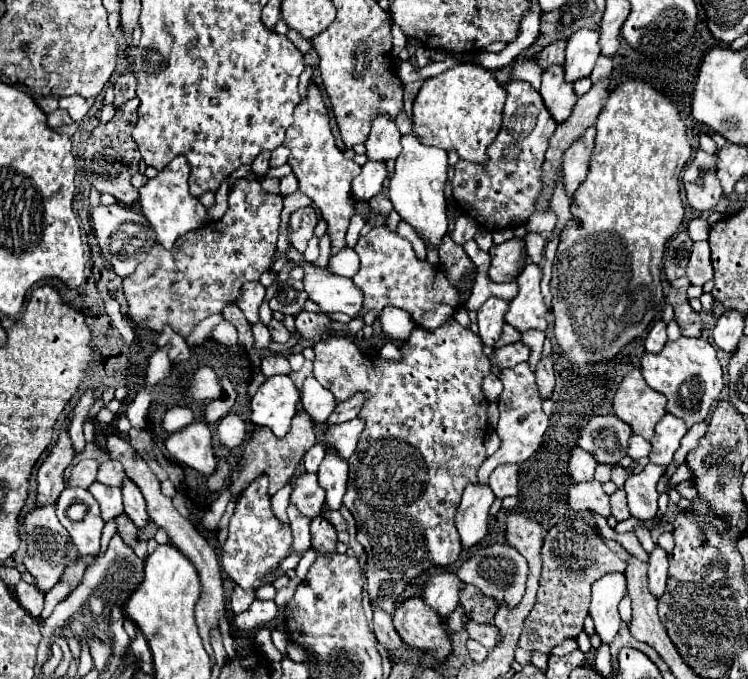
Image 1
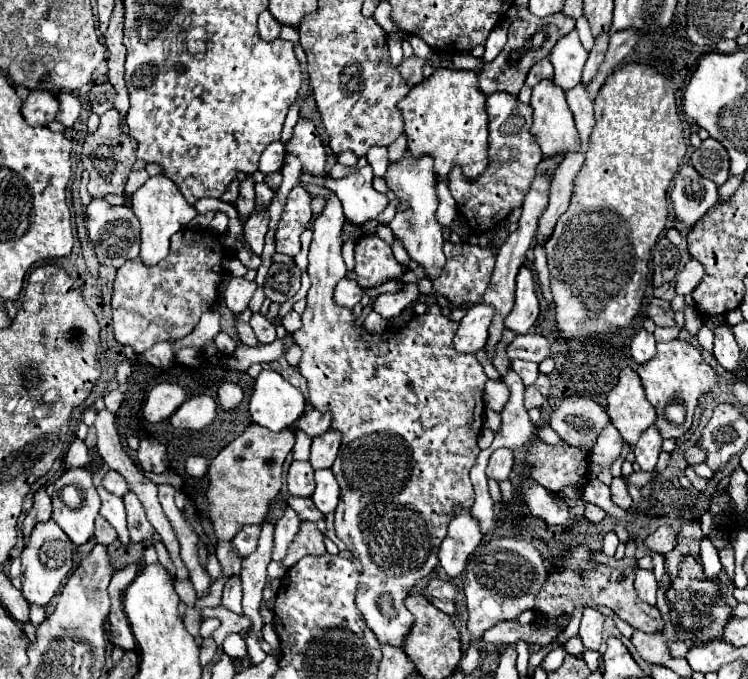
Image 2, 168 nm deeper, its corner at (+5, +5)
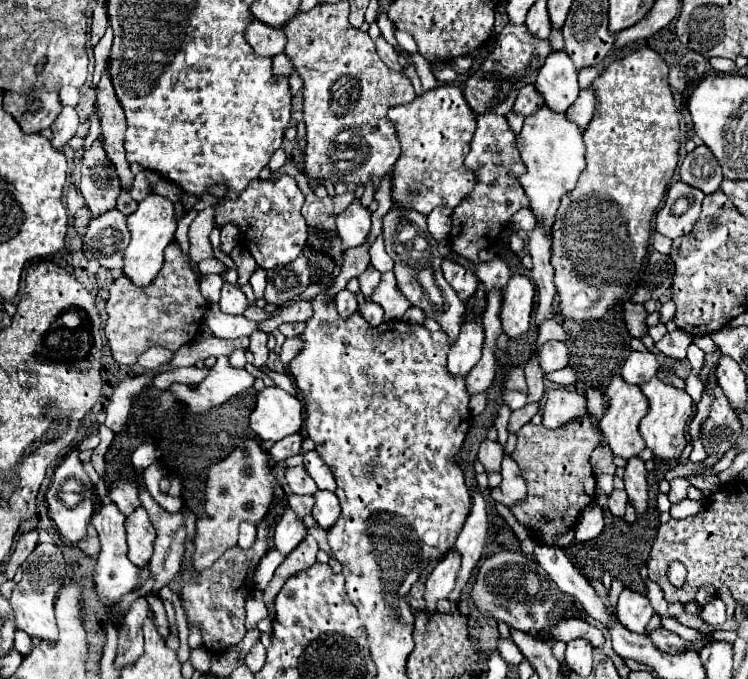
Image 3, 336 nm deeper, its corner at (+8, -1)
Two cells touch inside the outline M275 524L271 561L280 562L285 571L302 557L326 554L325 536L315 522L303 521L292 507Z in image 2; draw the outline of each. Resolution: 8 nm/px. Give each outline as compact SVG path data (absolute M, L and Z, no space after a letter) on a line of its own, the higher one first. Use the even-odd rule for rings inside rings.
M287 506L285 513L275 524L273 536L274 545L272 547L271 561L280 562L284 558L290 543L292 543L296 533L298 533L301 519L292 507Z
M301 520L298 533L296 533L296 537L290 543L286 555L281 559L280 567L287 571L294 567L302 557L325 554L325 536L320 532L316 523Z

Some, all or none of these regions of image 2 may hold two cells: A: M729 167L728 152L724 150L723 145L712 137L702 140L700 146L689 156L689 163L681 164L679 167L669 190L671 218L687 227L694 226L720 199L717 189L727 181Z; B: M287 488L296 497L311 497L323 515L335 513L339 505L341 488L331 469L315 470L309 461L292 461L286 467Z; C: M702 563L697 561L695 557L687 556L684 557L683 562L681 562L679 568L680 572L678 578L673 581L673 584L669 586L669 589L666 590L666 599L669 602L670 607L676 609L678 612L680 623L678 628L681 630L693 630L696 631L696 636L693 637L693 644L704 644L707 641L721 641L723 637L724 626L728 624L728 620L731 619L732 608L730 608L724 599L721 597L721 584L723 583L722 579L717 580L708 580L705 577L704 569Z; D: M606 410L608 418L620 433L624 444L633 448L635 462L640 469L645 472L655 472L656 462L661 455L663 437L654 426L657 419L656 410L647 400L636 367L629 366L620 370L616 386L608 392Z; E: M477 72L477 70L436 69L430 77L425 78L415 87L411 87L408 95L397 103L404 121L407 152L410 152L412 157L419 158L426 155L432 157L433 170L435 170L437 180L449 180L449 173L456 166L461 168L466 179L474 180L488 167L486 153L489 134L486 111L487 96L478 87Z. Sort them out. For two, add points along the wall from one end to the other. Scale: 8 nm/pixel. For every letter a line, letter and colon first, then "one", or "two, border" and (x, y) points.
A: two, border (689, 162), (701, 176), (708, 178), (718, 186)
B: two, border (315, 470), (314, 488), (311, 496)
C: one
D: two, border (653, 426), (649, 426), (639, 436), (633, 448)
E: one

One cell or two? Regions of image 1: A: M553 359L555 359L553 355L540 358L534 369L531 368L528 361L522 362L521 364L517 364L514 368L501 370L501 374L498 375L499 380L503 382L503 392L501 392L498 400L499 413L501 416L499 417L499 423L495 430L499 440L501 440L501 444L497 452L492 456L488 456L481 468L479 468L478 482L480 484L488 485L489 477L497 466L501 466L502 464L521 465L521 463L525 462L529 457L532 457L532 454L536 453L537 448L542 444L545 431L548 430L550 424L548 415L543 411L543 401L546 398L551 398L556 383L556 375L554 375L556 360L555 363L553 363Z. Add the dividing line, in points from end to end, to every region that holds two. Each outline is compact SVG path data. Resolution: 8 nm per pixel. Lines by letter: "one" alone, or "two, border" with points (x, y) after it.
A: two, border (534, 369), (533, 375), (537, 384), (537, 391), (544, 398)

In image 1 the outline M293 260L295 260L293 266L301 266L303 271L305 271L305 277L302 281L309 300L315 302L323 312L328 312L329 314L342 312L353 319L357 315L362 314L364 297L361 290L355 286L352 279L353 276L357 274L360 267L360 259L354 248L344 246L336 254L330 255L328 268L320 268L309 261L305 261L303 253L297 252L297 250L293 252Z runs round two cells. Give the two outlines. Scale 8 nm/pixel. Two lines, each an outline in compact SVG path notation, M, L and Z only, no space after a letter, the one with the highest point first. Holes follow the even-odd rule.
M344 246L336 254L330 255L328 270L352 279L359 271L360 259L354 248Z
M293 252L294 265L303 268L303 285L311 302L315 302L323 312L342 312L355 318L362 314L363 294L353 279L333 274L328 268L320 268L305 261L303 253Z

